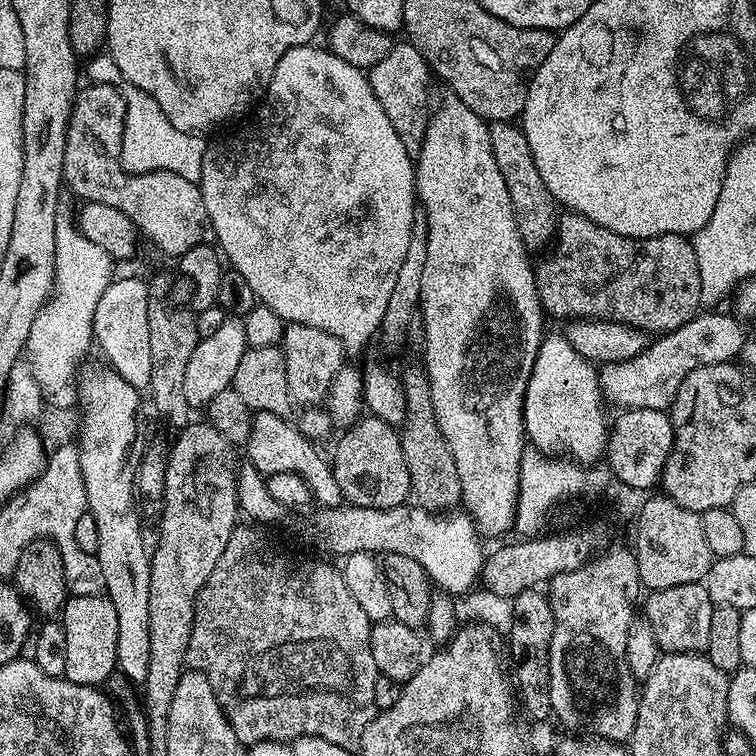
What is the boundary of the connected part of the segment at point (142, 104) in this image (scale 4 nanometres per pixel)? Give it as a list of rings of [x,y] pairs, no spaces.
[[[101,50],[87,61],[88,80],[93,84],[109,84],[122,94],[126,102],[126,122],[122,130],[122,154],[120,161],[127,172],[157,172],[166,170],[170,174],[182,174],[182,178],[199,181],[202,174],[202,158],[206,147],[203,135],[194,132],[183,132],[162,114],[162,106],[150,98],[138,86],[126,82],[122,78],[122,70],[118,70],[118,62],[106,50]]]

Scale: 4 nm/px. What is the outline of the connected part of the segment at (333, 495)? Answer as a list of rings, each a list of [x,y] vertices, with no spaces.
[[[258,412],[253,415],[250,426],[250,438],[246,445],[247,463],[252,464],[265,478],[274,474],[298,474],[310,486],[312,500],[322,504],[323,509],[339,508],[345,503],[342,490],[338,486],[338,478],[334,478],[334,470],[329,457],[319,452],[317,445],[300,433],[295,423],[291,424],[288,416],[279,416],[269,412]]]

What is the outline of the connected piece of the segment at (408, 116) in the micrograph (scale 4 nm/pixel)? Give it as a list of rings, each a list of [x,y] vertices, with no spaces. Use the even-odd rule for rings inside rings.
[[[396,42],[393,43],[390,54],[386,54],[386,58],[378,62],[378,66],[367,69],[366,75],[374,90],[374,98],[378,98],[382,110],[386,110],[386,118],[390,118],[390,123],[394,125],[394,134],[402,138],[402,146],[406,146],[411,156],[419,156],[430,115],[428,83],[434,80],[428,63],[422,58],[422,54],[418,54],[413,44]]]

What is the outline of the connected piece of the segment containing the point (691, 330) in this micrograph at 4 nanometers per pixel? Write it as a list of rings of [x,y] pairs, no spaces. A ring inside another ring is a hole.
[[[704,310],[686,326],[673,332],[665,332],[653,339],[642,354],[626,362],[614,362],[599,369],[600,390],[609,401],[617,404],[617,409],[645,408],[659,412],[671,409],[678,394],[678,386],[686,382],[686,374],[697,366],[727,364],[735,361],[743,353],[746,333],[744,325],[735,315],[720,310]]]

